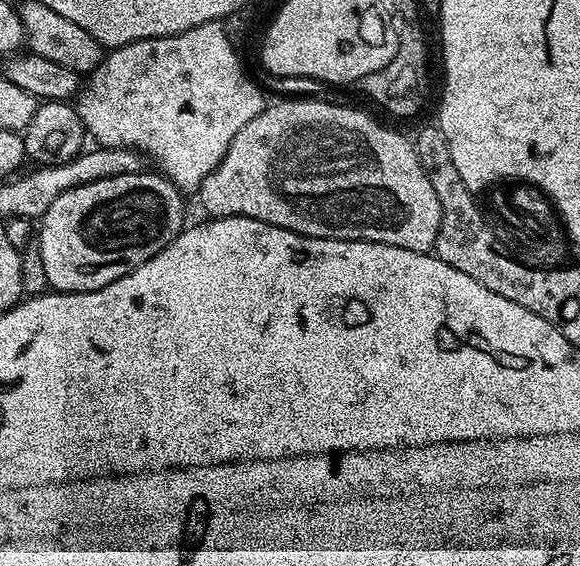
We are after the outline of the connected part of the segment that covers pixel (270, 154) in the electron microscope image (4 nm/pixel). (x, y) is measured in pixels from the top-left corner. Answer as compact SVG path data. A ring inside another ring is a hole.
M279 101L276 105L268 104L229 143L229 151L225 159L209 176L199 184L197 190L199 201L207 212L208 218L248 217L300 233L306 237L328 237L338 241L376 241L389 243L393 247L405 247L409 251L431 253L435 247L437 231L441 227L441 203L437 199L437 191L429 183L429 175L425 175L425 167L421 167L421 159L417 159L412 138L402 137L395 129L386 129L379 121L374 121L367 113L359 109L350 109L347 105L334 105L331 101Z

